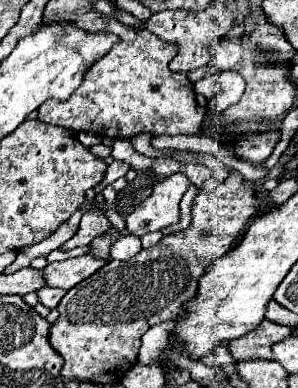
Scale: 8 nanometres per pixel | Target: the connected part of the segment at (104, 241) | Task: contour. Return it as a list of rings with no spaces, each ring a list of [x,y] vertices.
[[[113,227],[109,233],[105,233],[105,235],[101,235],[101,237],[95,237],[93,241],[91,241],[91,255],[95,255],[95,257],[103,257],[103,259],[109,259],[109,247],[113,245],[113,241],[119,237],[119,233],[117,233],[117,229]]]

